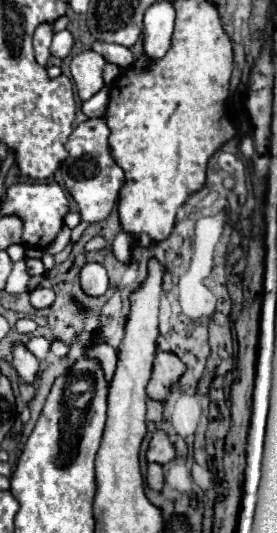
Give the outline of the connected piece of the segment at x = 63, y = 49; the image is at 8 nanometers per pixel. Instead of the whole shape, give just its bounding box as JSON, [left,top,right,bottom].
[50,30,74,58]

